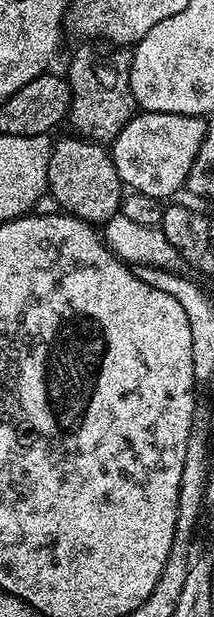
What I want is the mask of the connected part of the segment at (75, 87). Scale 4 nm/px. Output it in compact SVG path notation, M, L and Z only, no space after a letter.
M87 46L91 48L79 48L75 52L75 57L71 60L71 69L68 72L65 72L65 77L68 83L71 86L71 108L69 115L69 124L72 124L74 131L78 133L78 135L82 136L84 140L93 140L96 142L114 142L117 138L117 134L121 134L121 130L126 126L127 123L131 121L131 117L136 115L137 105L135 99L133 98L133 94L131 93L131 70L130 67L123 66L123 68L119 68L119 60L114 56L111 52L98 52L95 49L95 46Z

